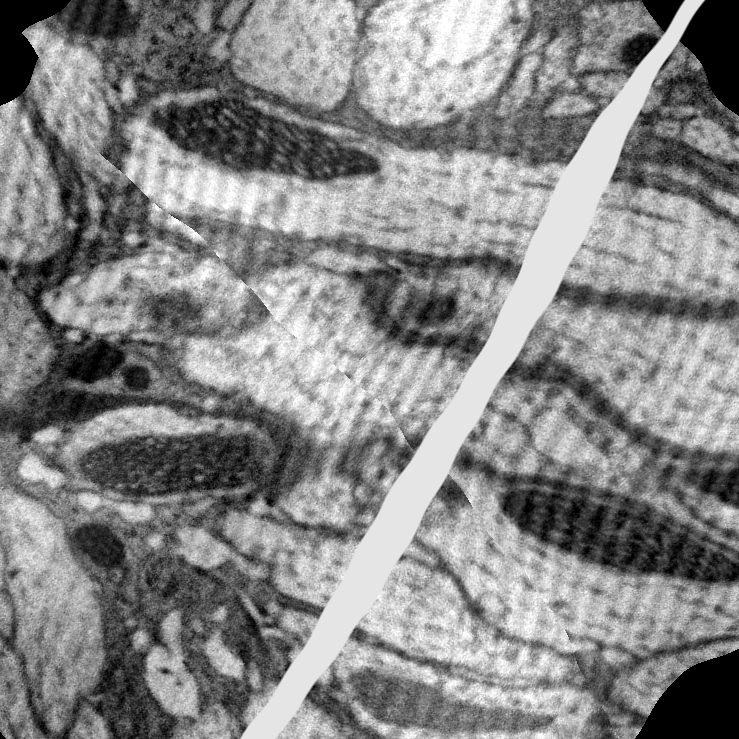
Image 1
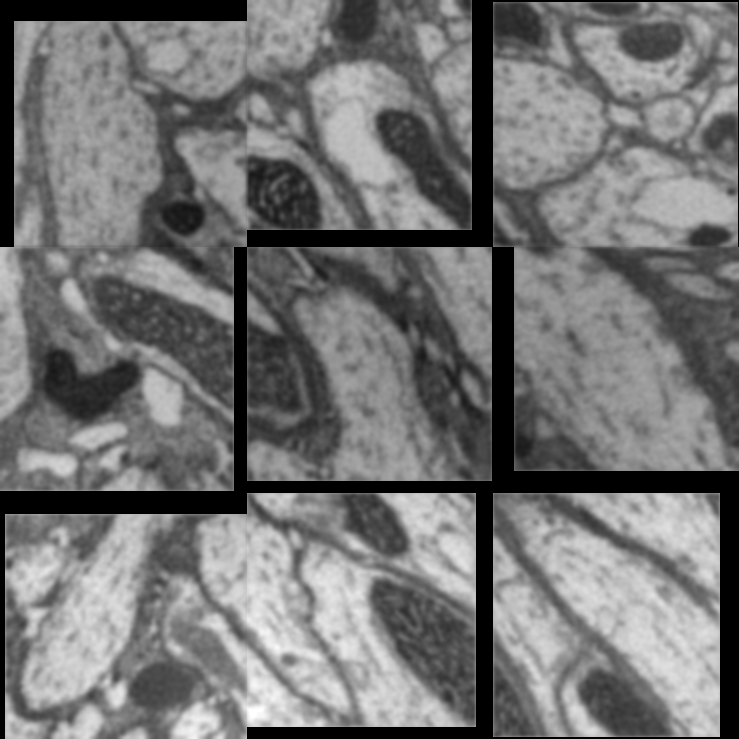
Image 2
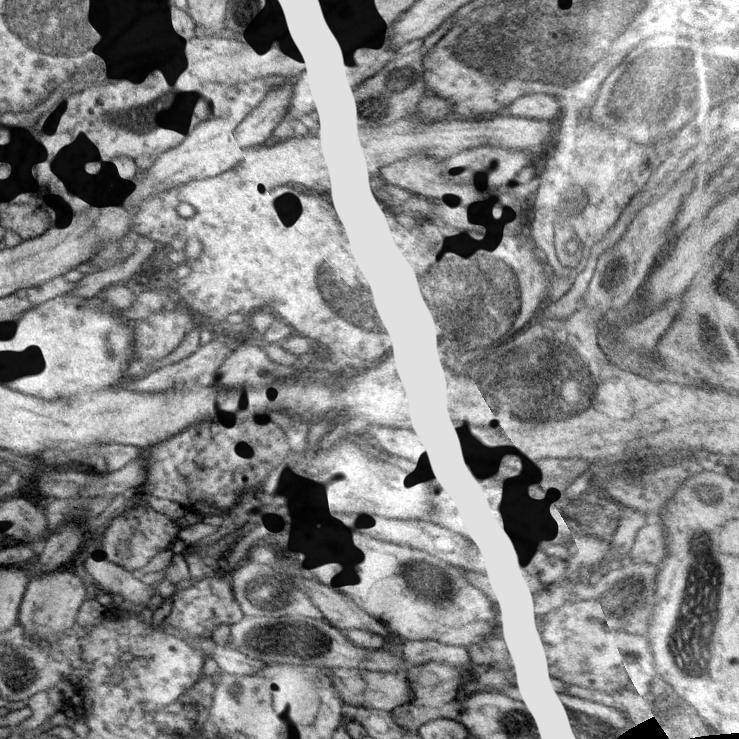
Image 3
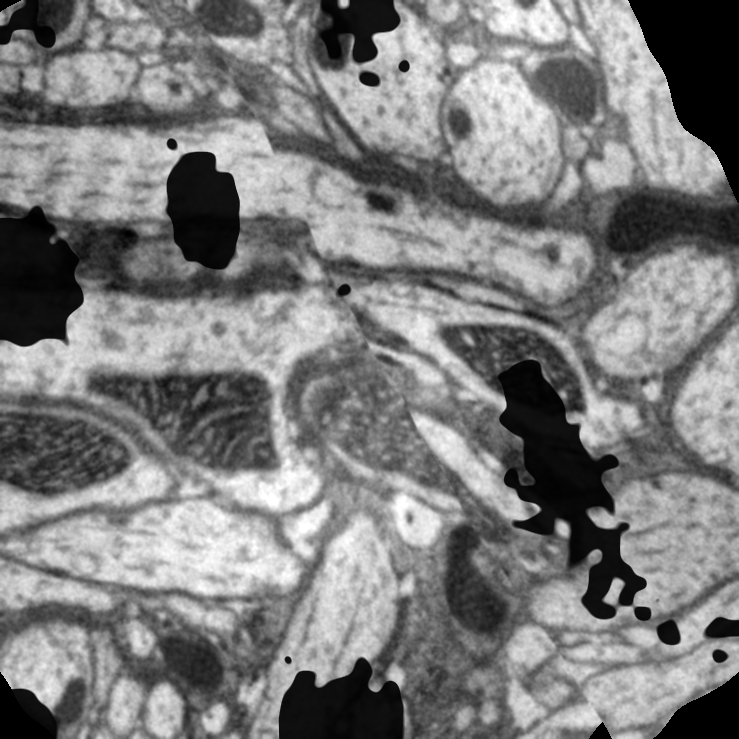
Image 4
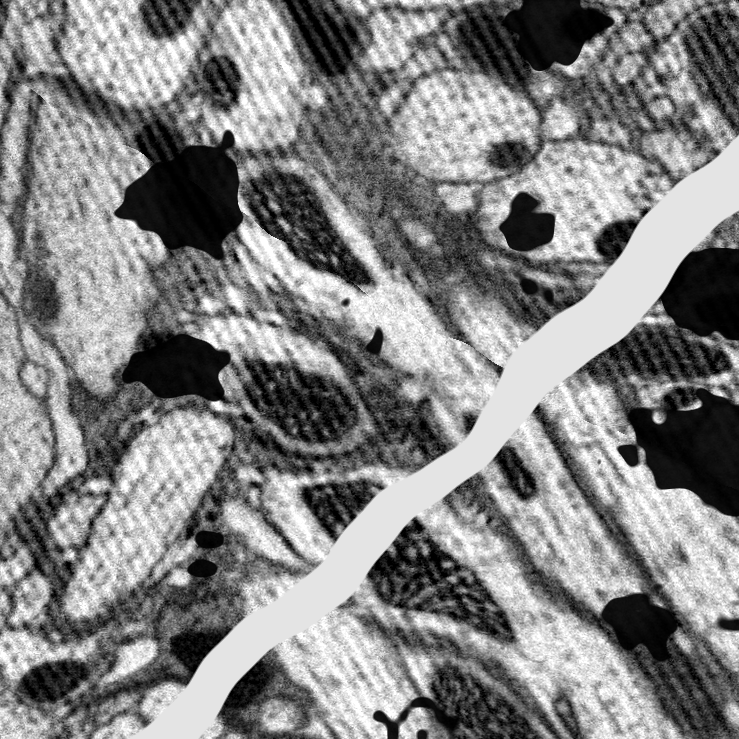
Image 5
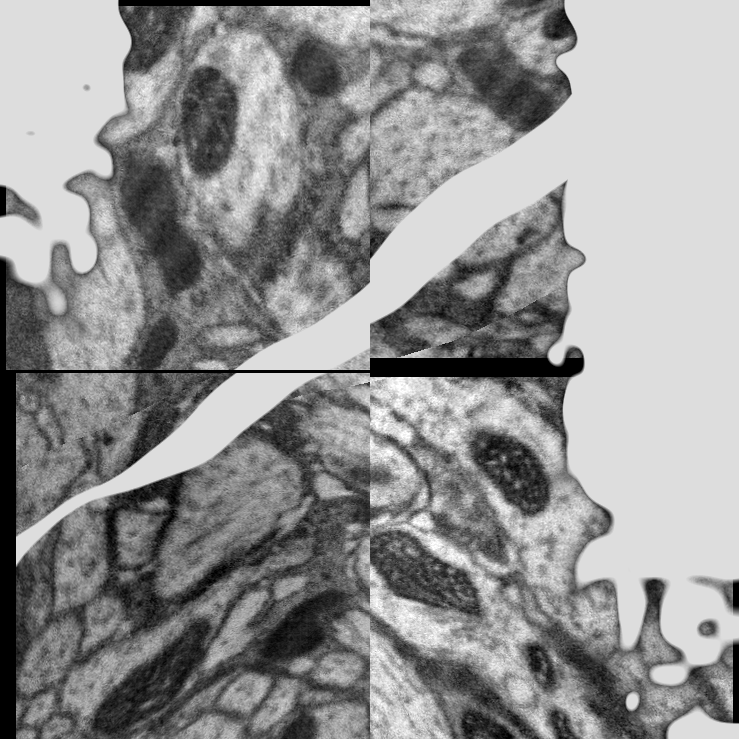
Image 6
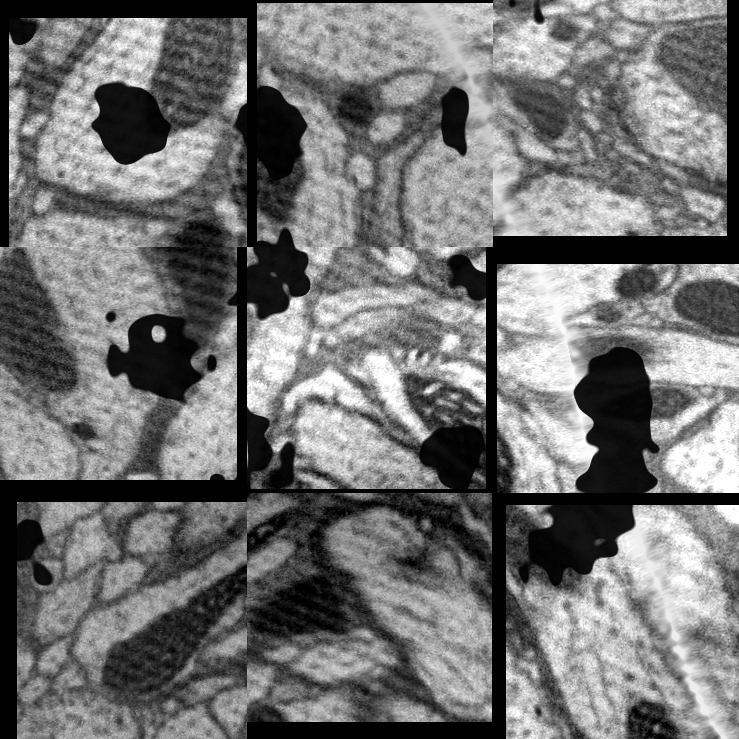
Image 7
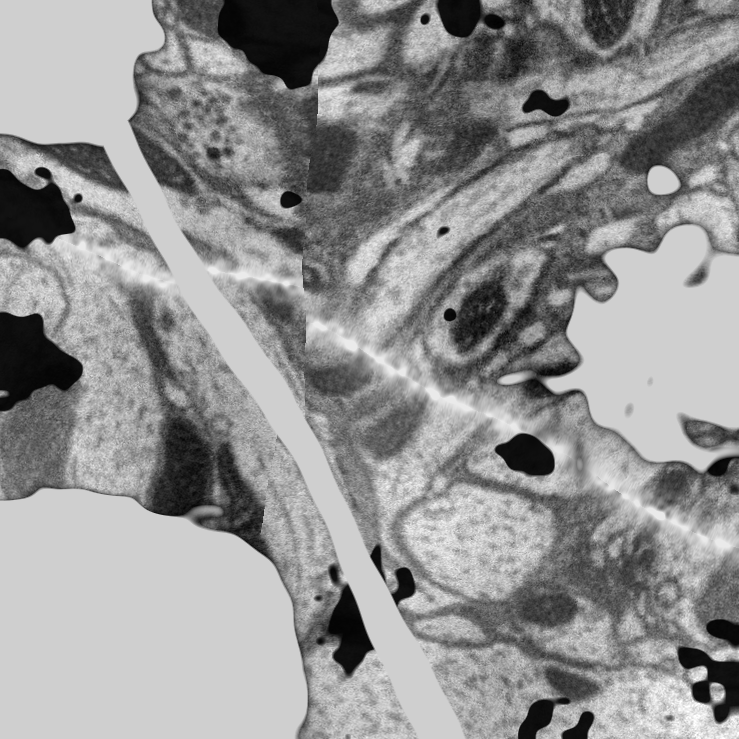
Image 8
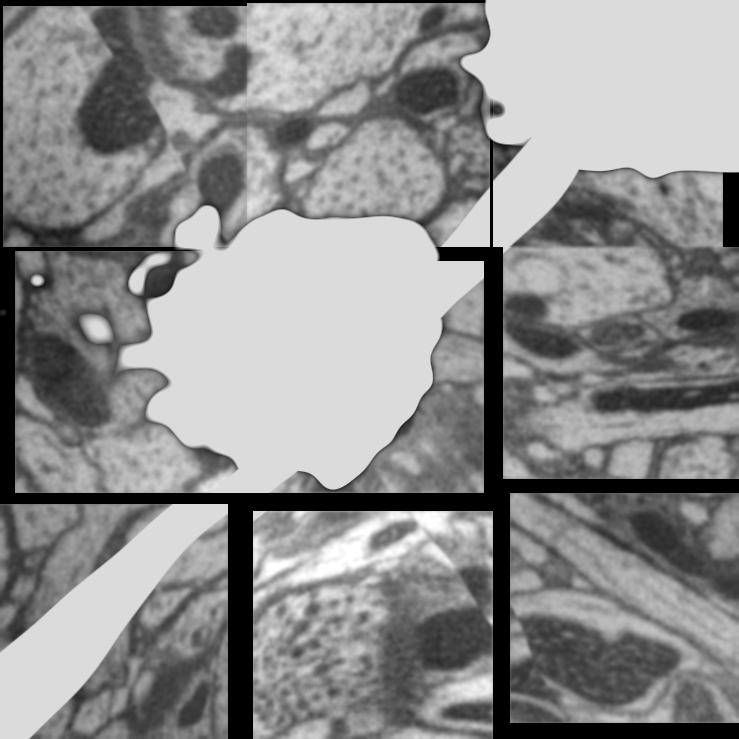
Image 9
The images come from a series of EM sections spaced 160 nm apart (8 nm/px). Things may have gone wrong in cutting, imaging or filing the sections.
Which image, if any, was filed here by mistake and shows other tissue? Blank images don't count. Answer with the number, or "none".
3

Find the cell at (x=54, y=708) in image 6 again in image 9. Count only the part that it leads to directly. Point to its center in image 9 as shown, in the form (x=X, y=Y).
(x=91, y=715)

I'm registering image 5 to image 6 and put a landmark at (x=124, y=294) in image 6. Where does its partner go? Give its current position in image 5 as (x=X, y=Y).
(x=154, y=280)

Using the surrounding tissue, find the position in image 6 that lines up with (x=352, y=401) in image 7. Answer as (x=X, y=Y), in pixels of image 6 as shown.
(x=387, y=437)

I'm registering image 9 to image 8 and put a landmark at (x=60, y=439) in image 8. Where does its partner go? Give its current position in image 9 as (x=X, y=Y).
(x=78, y=354)

